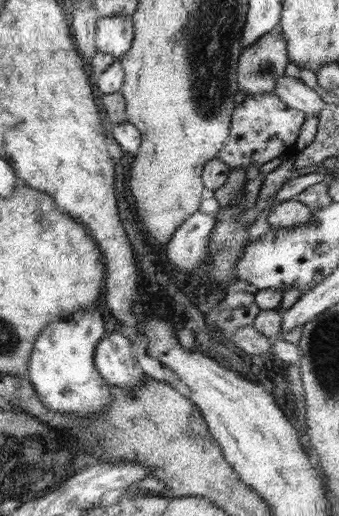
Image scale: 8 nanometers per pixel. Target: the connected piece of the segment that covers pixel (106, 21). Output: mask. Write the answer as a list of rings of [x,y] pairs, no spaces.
[[[131,16],[99,18],[96,26],[96,47],[120,59],[132,45],[134,24]]]

